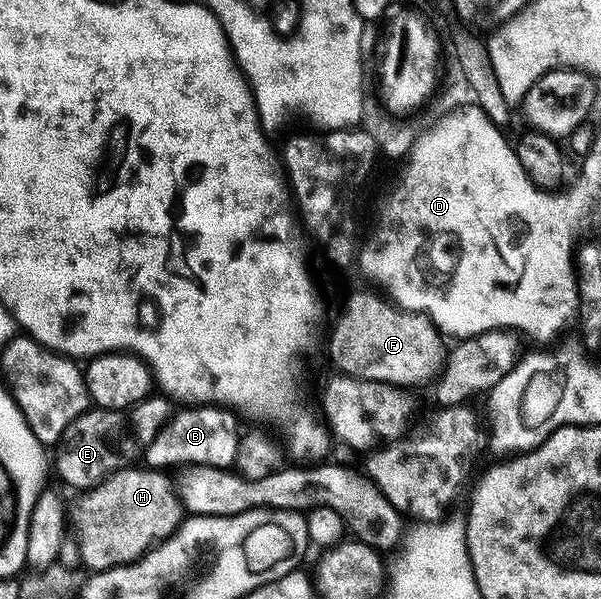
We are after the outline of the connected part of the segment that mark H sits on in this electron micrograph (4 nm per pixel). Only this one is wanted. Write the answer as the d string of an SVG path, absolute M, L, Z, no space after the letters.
M153 467L121 469L105 477L100 484L79 492L70 505L68 525L80 547L82 565L90 571L130 565L153 549L159 541L171 537L184 520L182 504L165 472Z

